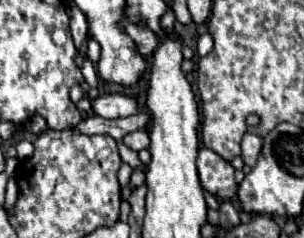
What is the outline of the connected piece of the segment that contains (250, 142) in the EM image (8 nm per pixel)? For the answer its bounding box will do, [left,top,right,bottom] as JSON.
[240,132,262,166]

